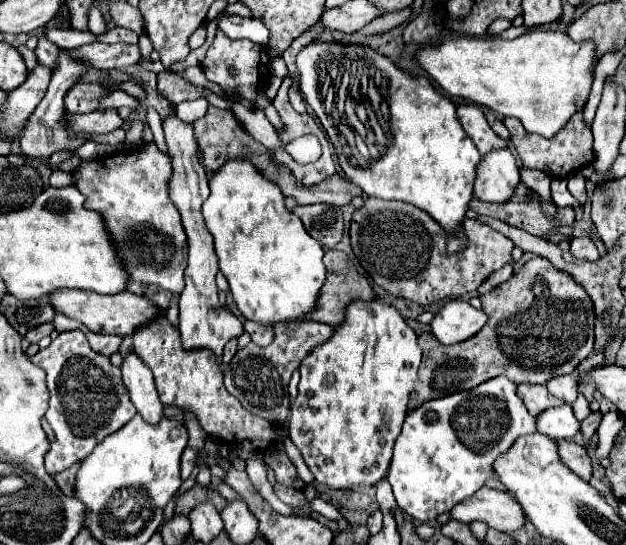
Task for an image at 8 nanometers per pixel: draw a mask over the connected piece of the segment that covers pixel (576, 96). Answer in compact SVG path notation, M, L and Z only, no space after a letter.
M533 30L515 40L445 40L441 46L421 50L417 60L447 94L519 118L527 132L543 138L553 138L573 114L583 110L599 64L593 42L573 42L559 30Z

